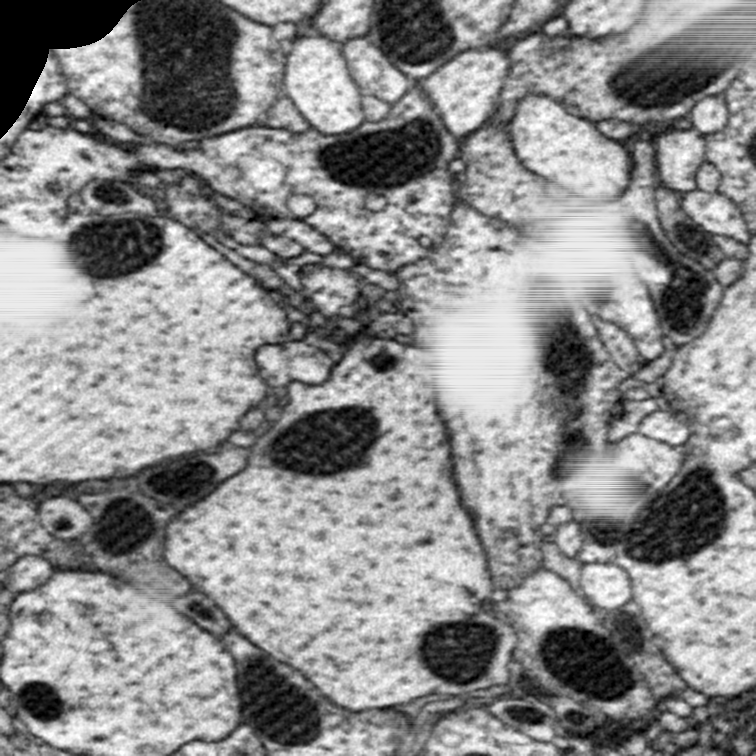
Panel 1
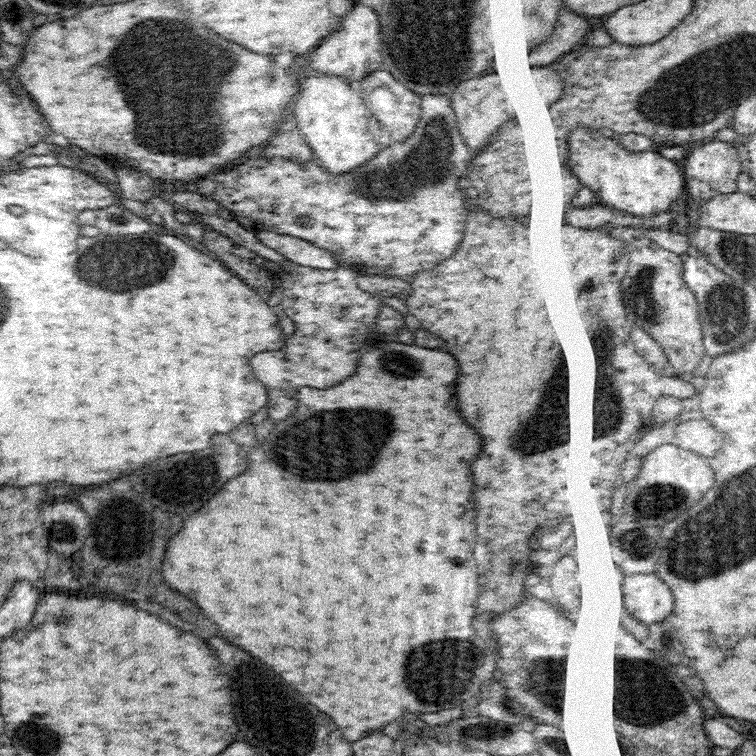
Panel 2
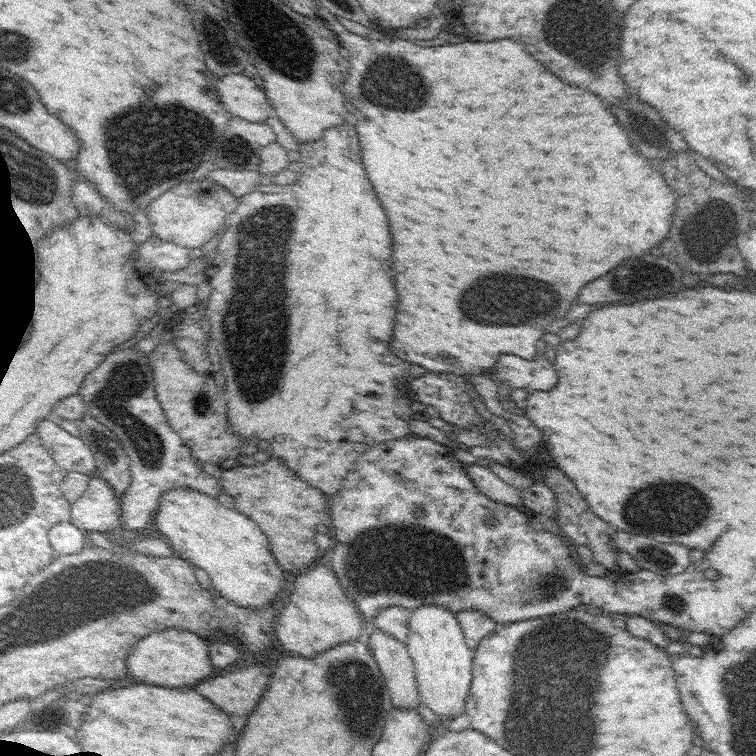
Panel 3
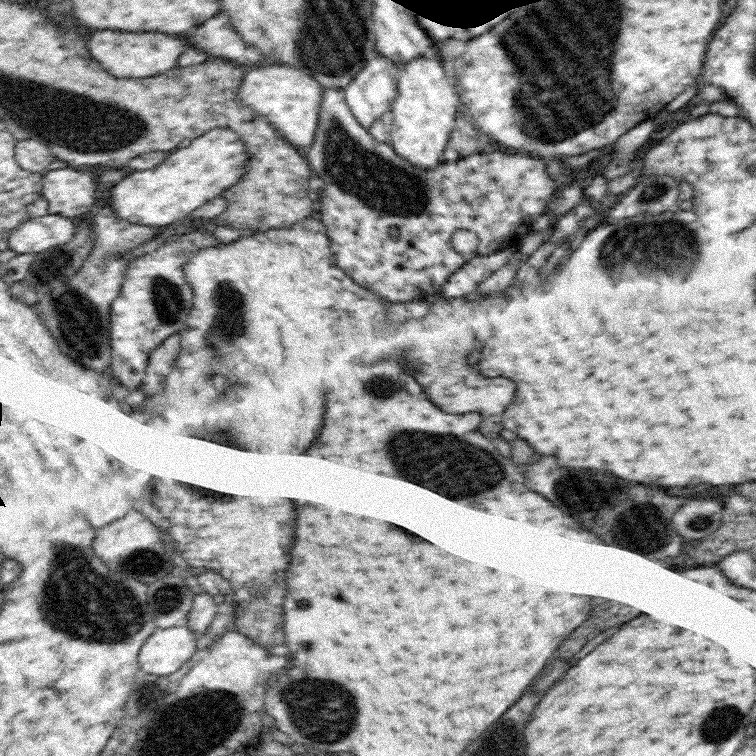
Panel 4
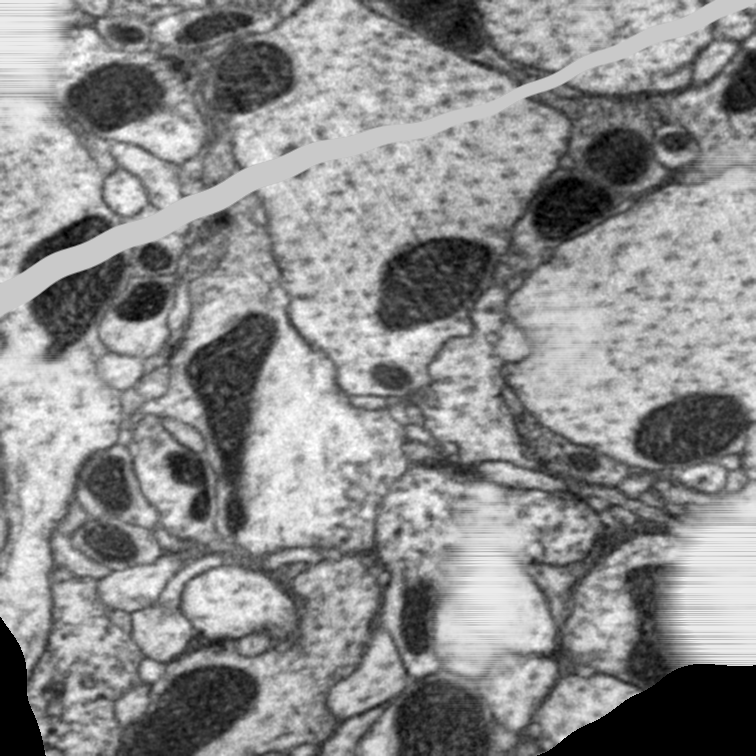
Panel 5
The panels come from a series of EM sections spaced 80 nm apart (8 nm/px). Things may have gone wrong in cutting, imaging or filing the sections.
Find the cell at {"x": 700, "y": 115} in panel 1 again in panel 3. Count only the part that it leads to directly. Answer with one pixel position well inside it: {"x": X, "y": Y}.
{"x": 66, "y": 537}

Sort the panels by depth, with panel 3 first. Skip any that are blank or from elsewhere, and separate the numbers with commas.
3, 1, 4, 2, 5

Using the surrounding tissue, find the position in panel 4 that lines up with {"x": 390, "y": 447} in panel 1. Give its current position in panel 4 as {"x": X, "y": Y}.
{"x": 379, "y": 470}

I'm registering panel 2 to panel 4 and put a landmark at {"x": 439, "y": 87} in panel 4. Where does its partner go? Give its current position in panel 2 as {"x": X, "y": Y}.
{"x": 311, "y": 95}

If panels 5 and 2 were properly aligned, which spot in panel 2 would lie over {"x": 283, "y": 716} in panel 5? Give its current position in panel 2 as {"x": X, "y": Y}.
{"x": 613, "y": 77}

